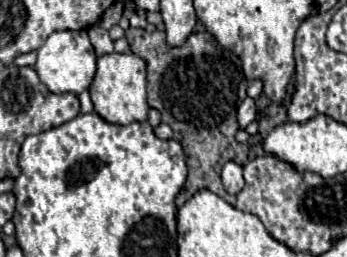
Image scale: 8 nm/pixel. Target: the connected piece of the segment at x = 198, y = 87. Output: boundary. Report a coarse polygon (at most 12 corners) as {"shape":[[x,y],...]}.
{"shape":[[130,27],[148,105],[186,155],[184,195],[234,205],[220,171],[234,139],[248,79],[208,31],[168,47]]}

